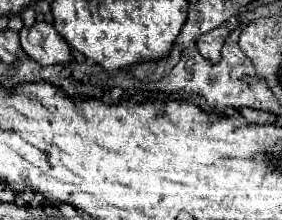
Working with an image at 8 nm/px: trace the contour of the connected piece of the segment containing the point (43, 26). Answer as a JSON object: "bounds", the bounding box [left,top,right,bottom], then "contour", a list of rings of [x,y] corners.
{"bounds":[19,22,71,66],"contour":[[[35,22],[30,28],[19,32],[23,50],[41,66],[67,64],[71,60],[69,44],[49,22]]]}

